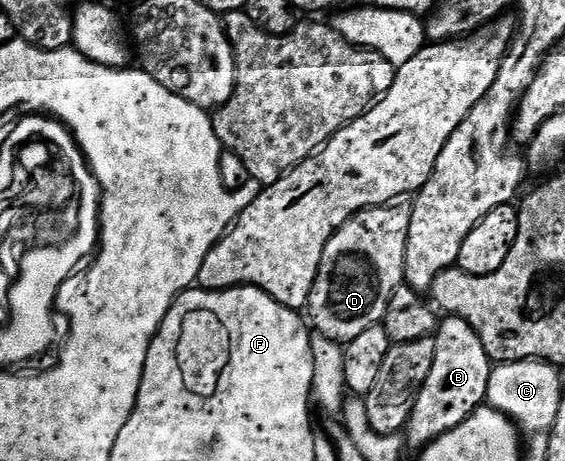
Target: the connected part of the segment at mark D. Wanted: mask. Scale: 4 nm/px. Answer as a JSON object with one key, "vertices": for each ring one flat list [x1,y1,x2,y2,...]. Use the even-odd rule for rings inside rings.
{"vertices":[[405,204,361,210,327,240,307,307,308,321,316,333,344,344,355,340,365,329,384,323,387,304,391,304,395,288,405,281,411,209,401,205]]}

